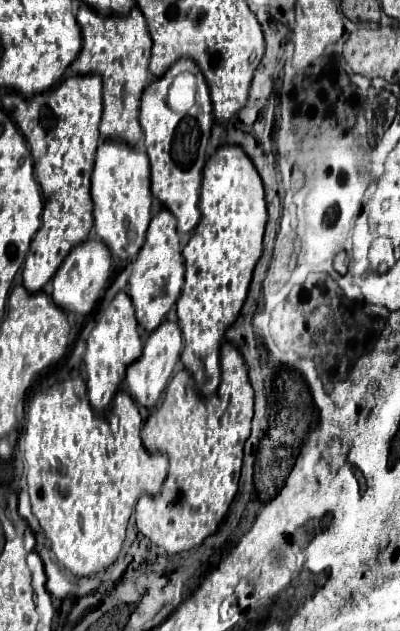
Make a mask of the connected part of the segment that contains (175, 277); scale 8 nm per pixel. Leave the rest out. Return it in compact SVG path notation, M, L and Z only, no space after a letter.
M161 209L149 223L145 245L141 247L137 259L133 261L133 271L129 277L129 297L133 301L137 321L143 331L151 333L167 319L169 311L181 297L183 283L185 283L185 265L175 217L167 209Z

